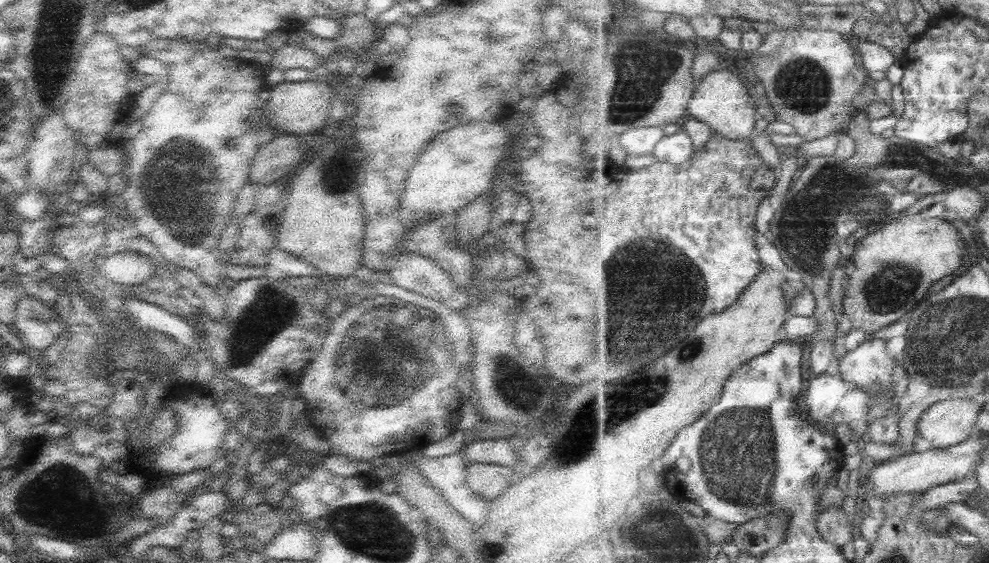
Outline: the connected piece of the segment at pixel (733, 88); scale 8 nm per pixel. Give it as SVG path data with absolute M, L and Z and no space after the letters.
M724 68L708 74L700 84L697 84L697 92L689 104L688 115L706 122L722 136L734 140L744 140L756 132L758 104L756 104L756 98L752 96L750 88L738 76L738 72Z

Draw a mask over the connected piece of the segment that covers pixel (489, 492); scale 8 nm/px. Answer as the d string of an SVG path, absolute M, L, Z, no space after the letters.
M474 462L467 467L467 483L482 498L494 500L510 486L510 474L512 468L508 466Z

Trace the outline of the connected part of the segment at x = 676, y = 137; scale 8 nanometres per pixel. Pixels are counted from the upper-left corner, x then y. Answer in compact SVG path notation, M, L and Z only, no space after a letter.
M682 128L672 136L666 135L656 146L656 156L660 162L682 164L696 154L696 145L690 133Z

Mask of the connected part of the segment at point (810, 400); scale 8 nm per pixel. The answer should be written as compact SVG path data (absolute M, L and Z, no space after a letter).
M829 373L818 375L810 380L806 394L808 418L819 423L829 421L831 416L834 416L838 412L838 408L842 406L851 387L852 384L843 377L834 378Z

